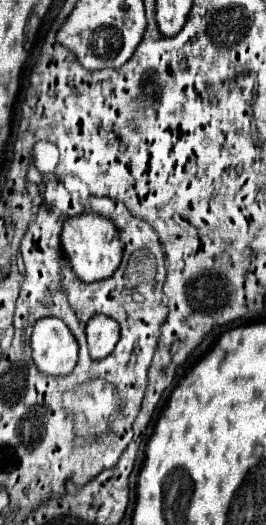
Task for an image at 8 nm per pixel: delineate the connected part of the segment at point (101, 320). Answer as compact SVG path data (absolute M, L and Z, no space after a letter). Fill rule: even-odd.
M97 314L87 322L87 344L93 360L107 358L119 340L119 328L109 316Z

